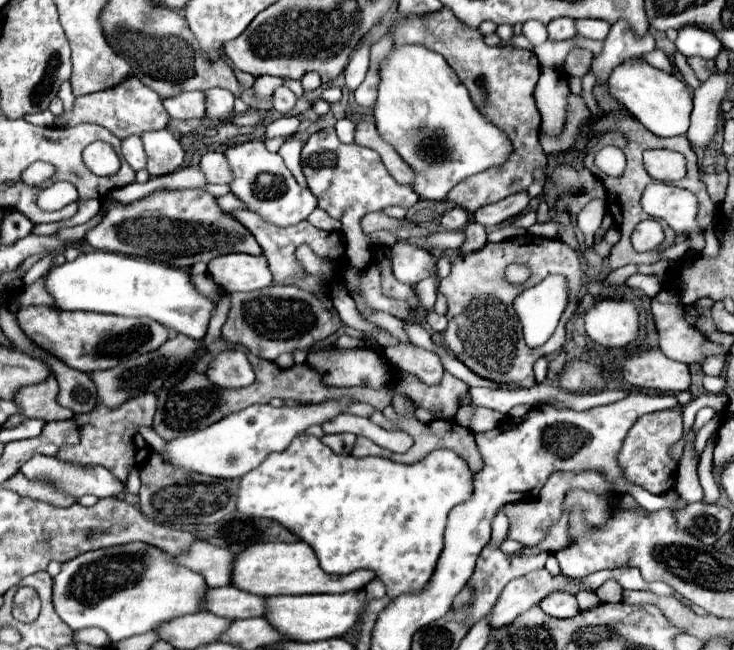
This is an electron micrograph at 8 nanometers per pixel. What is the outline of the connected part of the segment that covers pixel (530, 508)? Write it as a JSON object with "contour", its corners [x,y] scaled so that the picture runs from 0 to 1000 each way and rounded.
{"contour":[[[753,726],[751,735],[745,738],[745,745],[740,748],[737,757],[729,772],[702,772],[702,775],[691,775],[683,782],[683,788],[691,794],[693,800],[693,828],[704,831],[710,837],[732,837],[734,831],[740,831],[740,825],[745,822],[745,812],[751,809],[751,803],[756,803],[764,794],[764,772],[770,766],[770,760],[775,754],[783,751],[794,751],[802,757],[813,757],[813,760],[835,760],[830,757],[822,729],[816,726],[789,726],[789,729],[778,729],[778,726]]]}

